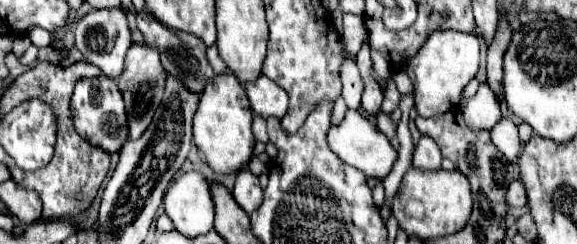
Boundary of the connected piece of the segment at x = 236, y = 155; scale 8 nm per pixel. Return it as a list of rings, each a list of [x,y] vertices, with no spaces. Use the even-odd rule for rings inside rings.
[[[231,71],[215,75],[213,79],[207,79],[207,87],[201,93],[195,117],[193,117],[193,141],[199,147],[199,151],[205,155],[207,163],[217,173],[231,173],[239,171],[247,165],[251,159],[251,151],[255,145],[255,137],[251,131],[251,107],[249,99],[245,95],[243,85]]]

